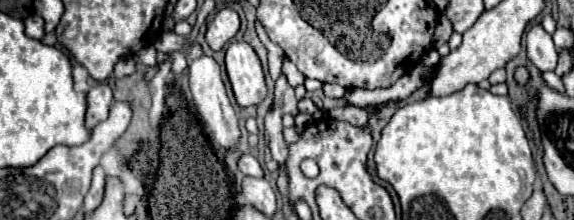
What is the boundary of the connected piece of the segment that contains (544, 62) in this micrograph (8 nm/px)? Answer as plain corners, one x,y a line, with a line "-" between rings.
533,25
527,35
525,35
525,47
527,47
527,57
533,61
533,65
545,73
545,71
555,71
557,65
557,49
551,39
551,35
541,27

